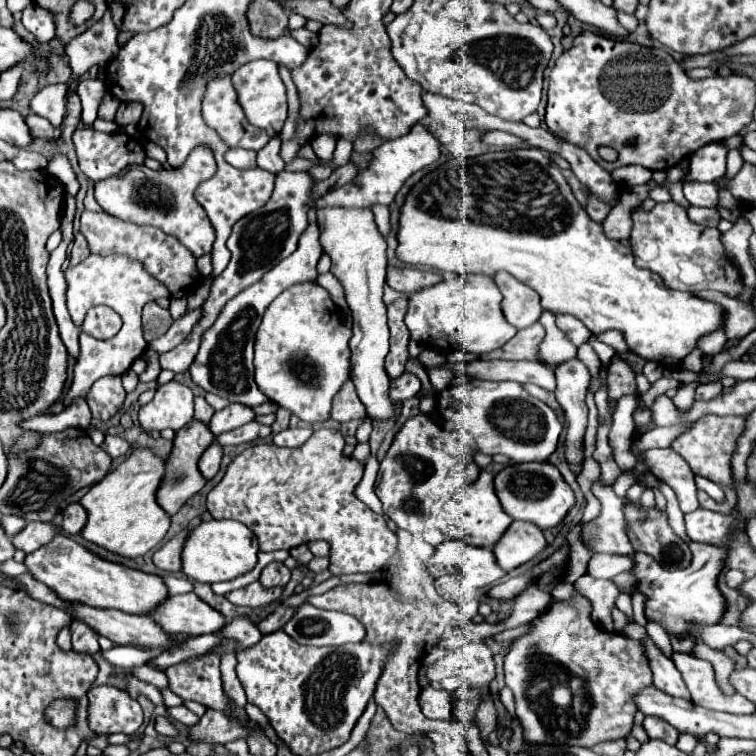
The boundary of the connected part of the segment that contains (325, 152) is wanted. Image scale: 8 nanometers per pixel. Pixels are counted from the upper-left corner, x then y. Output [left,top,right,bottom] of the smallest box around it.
[311,135,336,161]

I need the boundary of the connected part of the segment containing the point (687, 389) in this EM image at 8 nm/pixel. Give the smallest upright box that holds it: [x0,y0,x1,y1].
[672,383,696,413]

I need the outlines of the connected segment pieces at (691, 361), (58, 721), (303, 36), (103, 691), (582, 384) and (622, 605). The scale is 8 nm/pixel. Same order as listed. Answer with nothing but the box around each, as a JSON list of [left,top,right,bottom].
[[681,350,703,372],[46,701,74,727],[291,28,318,49],[88,685,144,735],[556,359,590,477],[615,593,633,619]]

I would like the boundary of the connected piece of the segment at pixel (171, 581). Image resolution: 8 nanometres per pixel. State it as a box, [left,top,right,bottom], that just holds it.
[162,575,192,595]

